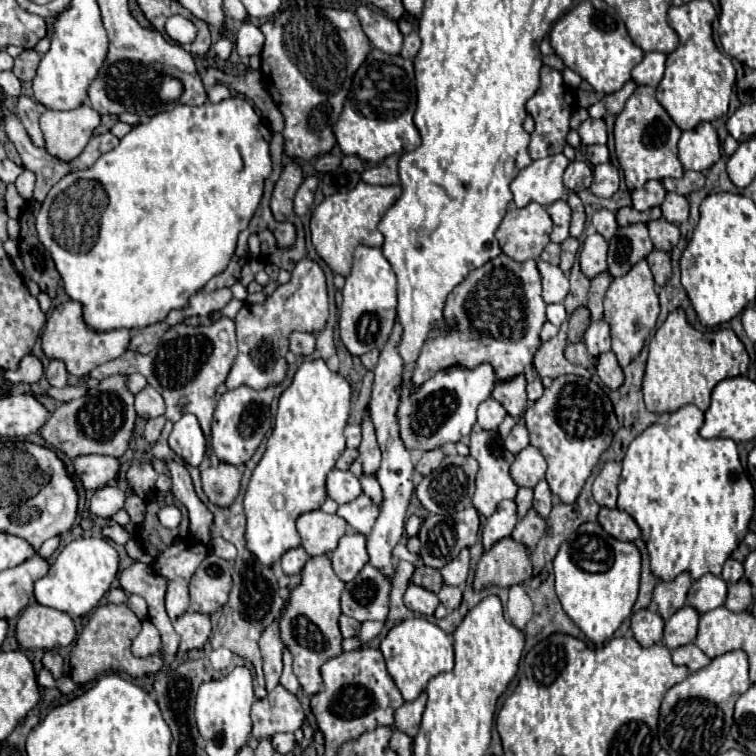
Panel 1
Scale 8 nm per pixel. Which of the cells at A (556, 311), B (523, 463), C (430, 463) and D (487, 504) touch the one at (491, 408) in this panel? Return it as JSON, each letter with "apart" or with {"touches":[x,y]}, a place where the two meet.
{"A":"apart","B":"apart","C":"apart","D":{"touches":[485,429]}}

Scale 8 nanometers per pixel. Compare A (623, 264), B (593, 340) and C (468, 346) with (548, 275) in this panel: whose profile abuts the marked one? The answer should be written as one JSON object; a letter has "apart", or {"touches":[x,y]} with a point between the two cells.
{"A":"apart","B":"apart","C":{"touches":[541,282]}}

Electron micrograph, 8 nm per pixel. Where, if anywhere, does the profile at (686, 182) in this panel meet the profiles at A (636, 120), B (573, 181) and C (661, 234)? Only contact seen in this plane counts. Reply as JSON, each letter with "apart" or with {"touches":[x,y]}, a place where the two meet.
{"A":{"touches":[674,177]},"B":"apart","C":"apart"}

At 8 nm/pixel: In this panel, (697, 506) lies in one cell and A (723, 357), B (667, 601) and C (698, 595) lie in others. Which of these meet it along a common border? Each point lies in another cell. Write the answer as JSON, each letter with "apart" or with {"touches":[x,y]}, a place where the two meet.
{"A":{"touches":[683,406]},"B":{"touches":[677,576]},"C":{"touches":[705,574]}}

